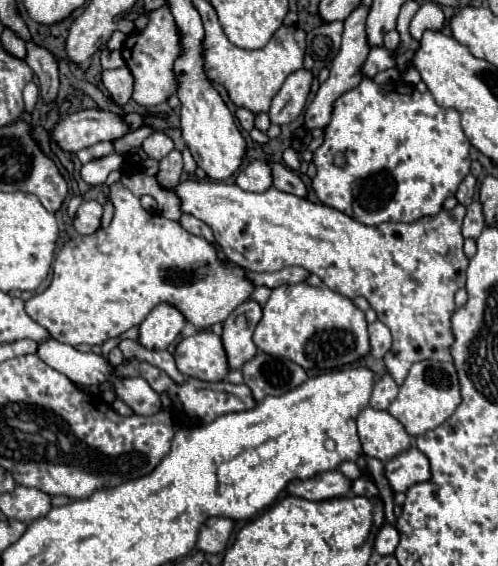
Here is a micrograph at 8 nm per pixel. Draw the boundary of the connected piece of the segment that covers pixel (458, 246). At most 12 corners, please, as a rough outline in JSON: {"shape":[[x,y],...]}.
{"shape":[[220,181],[176,187],[232,263],[300,265],[392,333],[450,361],[466,207],[368,227]]}

